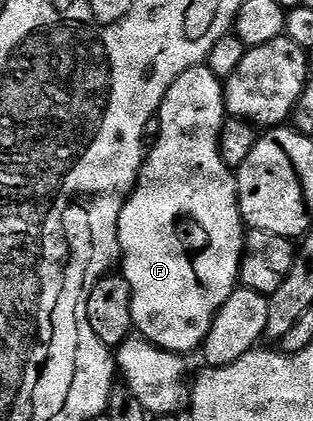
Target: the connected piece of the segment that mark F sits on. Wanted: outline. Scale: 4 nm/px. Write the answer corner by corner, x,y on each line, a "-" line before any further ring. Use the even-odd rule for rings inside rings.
199,65
180,73
168,89
168,93
162,102
162,108
158,110
156,116
156,127
158,123
158,140
154,143
154,148
149,148
145,156
142,169
138,173
138,184
134,187
129,199
126,200
124,209
120,213
120,225
118,226
118,249
120,252
120,273
128,281
132,289
132,317
137,334
155,343
160,349
173,351
175,355
183,357
189,356
189,351
194,351
204,343
205,363
209,368
223,367
228,364
237,364
238,359
242,358
260,339
265,336
268,323
269,298
255,290
248,290
238,287
240,283
240,272
242,269
242,252
246,249
247,228
242,222
240,205
238,204
238,180
235,172
231,168
222,164
220,149
218,148
218,138
222,132
222,125
226,122
226,93
223,80
212,73
212,69
205,65

